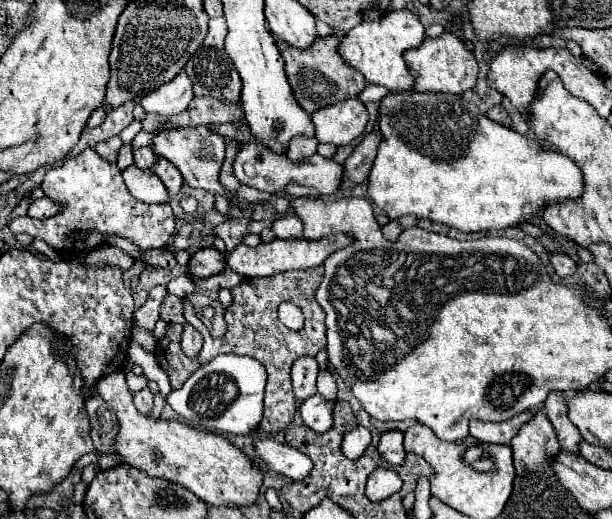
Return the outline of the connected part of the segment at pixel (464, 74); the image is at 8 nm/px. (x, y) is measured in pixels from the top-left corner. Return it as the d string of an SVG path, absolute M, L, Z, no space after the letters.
M444 32L438 38L426 38L418 48L406 50L404 62L410 70L410 74L414 76L412 90L416 90L416 92L462 94L466 90L472 90L476 84L478 62L474 58L474 54L464 46L464 42L450 32Z

